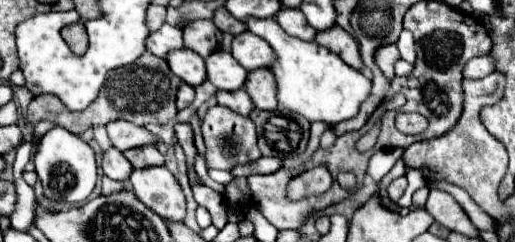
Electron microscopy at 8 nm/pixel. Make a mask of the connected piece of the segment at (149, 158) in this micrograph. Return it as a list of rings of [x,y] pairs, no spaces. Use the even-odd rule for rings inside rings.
[[[142,146],[142,148],[132,148],[124,152],[124,156],[130,160],[134,168],[150,168],[150,166],[162,166],[164,156],[156,150],[156,146]]]

